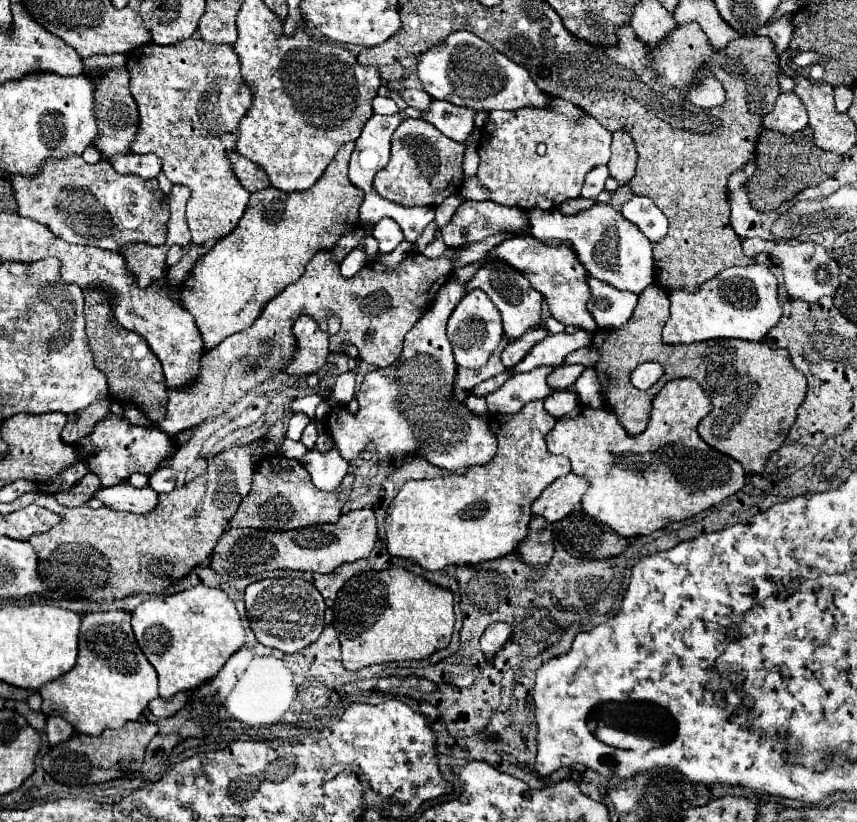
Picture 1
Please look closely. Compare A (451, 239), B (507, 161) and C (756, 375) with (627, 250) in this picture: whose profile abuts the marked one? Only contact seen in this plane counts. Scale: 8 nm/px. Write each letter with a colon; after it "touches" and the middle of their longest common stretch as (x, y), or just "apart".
A: touches (527, 221)
B: touches (541, 209)
C: touches (645, 288)

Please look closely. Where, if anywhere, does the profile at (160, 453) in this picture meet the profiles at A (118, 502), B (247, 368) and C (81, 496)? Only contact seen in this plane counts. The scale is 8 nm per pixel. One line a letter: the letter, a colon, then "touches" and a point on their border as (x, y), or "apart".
A: touches (114, 484)
B: touches (164, 432)
C: touches (96, 476)

